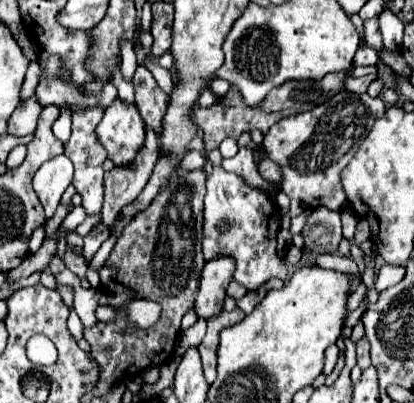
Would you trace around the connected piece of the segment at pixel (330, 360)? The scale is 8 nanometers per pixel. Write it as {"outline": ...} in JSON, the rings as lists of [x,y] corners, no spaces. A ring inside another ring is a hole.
{"outline":[[[332,345],[332,347],[328,347],[326,357],[324,357],[324,375],[330,375],[332,373],[332,369],[336,365],[336,359],[338,359],[338,347]]]}

